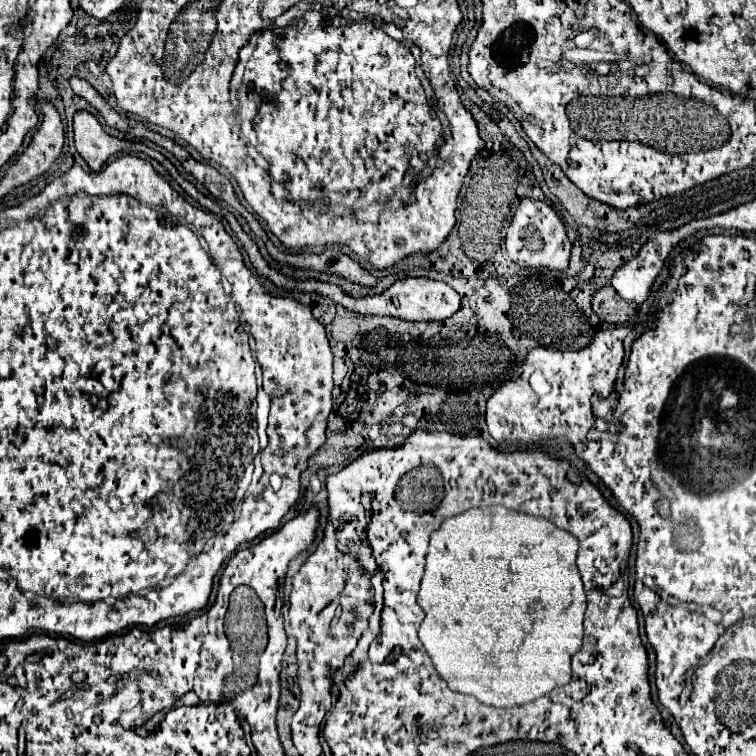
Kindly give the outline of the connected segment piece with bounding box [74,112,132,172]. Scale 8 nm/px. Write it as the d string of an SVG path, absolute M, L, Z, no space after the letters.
M76 112L74 144L78 154L86 160L86 164L94 172L98 172L112 154L132 148L132 144L128 144L126 140L118 140L106 134L100 122L90 112Z

